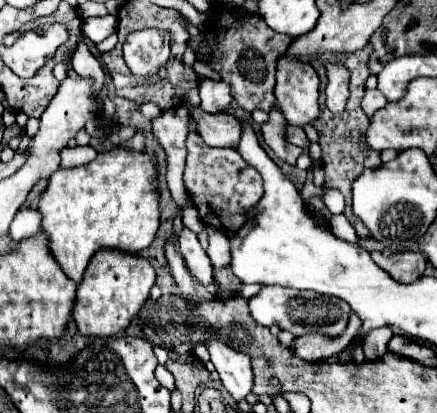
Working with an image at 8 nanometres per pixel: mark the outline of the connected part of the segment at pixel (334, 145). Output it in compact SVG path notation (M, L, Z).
M367 45L365 49L361 51L355 51L355 53L341 53L339 61L343 65L347 65L351 69L351 97L349 97L349 103L345 107L343 113L335 115L335 113L329 113L321 101L321 115L311 123L317 133L319 133L319 145L321 145L321 161L323 161L323 171L325 171L325 187L331 187L331 189L339 189L343 195L345 195L345 211L343 215L349 219L349 223L355 227L357 235L369 235L369 229L363 225L363 221L353 215L351 211L351 185L353 181L363 173L363 169L369 169L369 167L379 167L381 165L381 153L371 149L367 143L365 143L365 131L369 127L369 117L363 113L361 109L361 99L363 99L363 93L365 93L365 81L367 77L371 75L369 71L369 57L373 53L373 47Z

